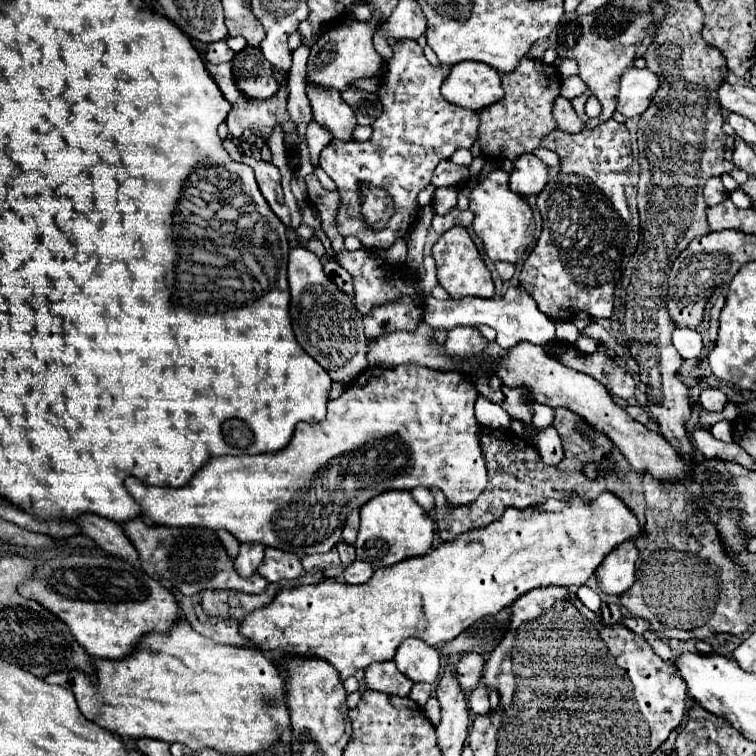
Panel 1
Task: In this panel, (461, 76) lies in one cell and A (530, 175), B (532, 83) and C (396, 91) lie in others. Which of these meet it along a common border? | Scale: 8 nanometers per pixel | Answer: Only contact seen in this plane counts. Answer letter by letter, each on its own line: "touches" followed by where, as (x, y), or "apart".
A: apart
B: touches (500, 99)
C: touches (449, 101)

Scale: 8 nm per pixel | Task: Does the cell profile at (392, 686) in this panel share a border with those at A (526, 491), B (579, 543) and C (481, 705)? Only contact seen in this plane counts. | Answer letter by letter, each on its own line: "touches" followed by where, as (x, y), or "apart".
A: apart
B: touches (378, 662)
C: apart

